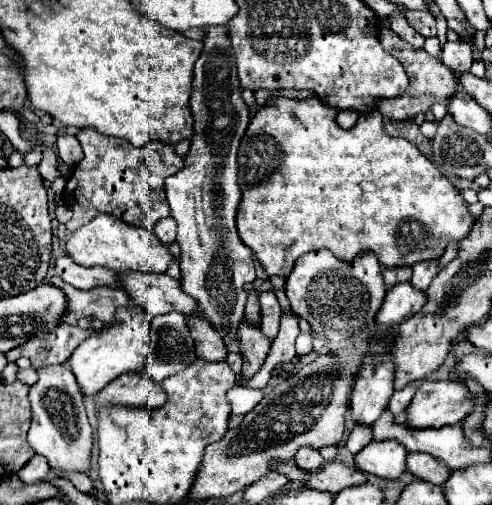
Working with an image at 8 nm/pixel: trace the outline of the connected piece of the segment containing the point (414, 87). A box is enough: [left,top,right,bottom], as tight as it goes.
[377,27,457,121]

